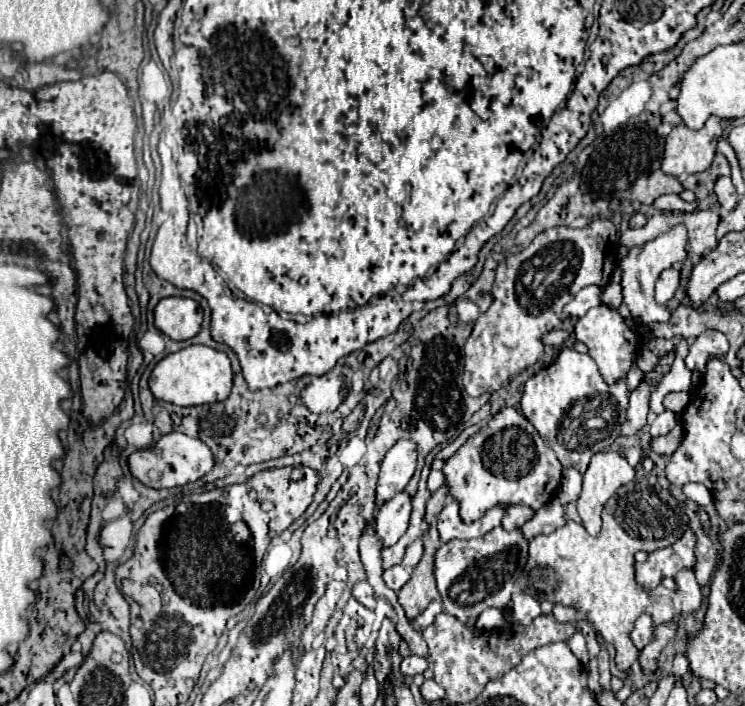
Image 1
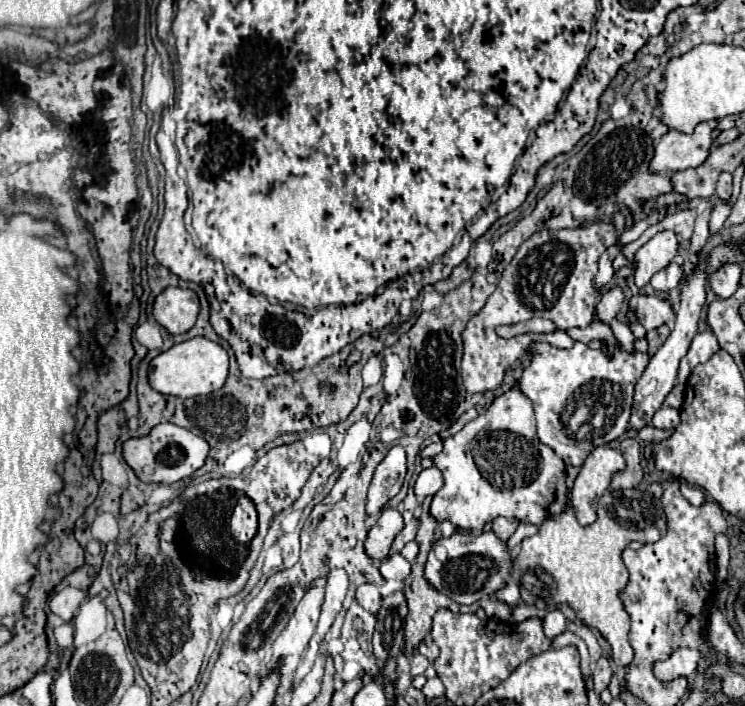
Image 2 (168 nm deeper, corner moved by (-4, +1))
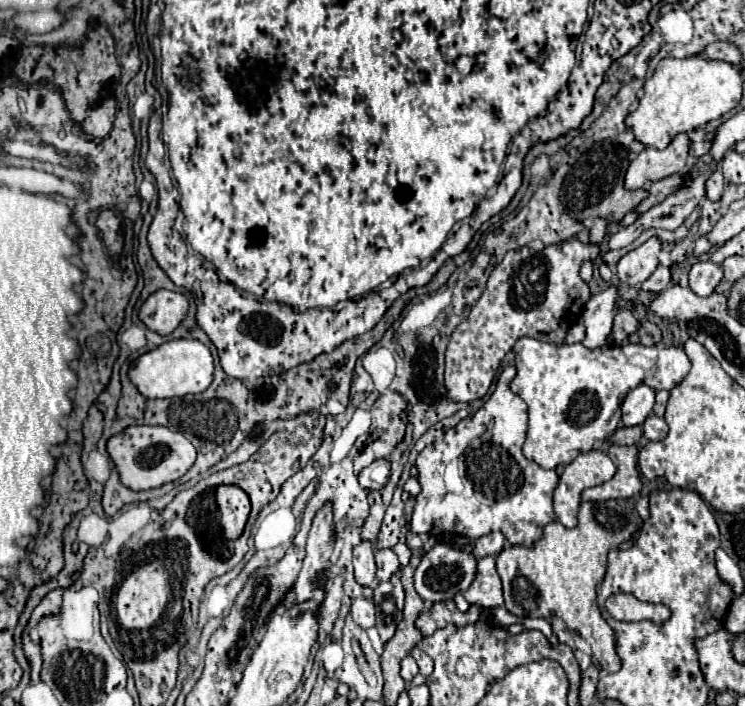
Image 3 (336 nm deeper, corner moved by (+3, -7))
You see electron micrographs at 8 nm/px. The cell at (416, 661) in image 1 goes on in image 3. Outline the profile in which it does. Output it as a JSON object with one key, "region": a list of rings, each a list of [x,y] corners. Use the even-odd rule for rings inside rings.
{"region":[[[411,655],[403,657],[403,661],[401,661],[401,677],[409,683],[417,673],[419,673],[419,667],[417,667],[417,663],[413,661],[413,657],[411,657]]]}

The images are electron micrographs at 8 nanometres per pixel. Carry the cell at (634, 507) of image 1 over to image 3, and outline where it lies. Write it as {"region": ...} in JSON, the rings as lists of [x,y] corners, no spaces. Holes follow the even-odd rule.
{"region":[[[627,499],[581,503],[579,523],[573,529],[553,521],[545,527],[543,539],[531,549],[513,545],[497,555],[497,573],[503,581],[505,609],[517,617],[557,617],[569,631],[579,633],[591,645],[593,661],[607,673],[617,673],[621,659],[615,653],[613,629],[597,607],[597,585],[605,577],[607,553],[629,541],[643,525],[635,505]]]}

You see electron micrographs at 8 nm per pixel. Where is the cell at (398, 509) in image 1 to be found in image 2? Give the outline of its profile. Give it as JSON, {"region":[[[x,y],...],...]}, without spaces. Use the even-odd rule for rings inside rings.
{"region":[[[394,507],[382,509],[376,525],[368,531],[368,539],[364,543],[366,553],[372,559],[378,559],[378,561],[386,559],[392,541],[396,539],[396,535],[402,529],[404,529],[404,517],[402,517],[402,513],[398,509],[394,509]]]}

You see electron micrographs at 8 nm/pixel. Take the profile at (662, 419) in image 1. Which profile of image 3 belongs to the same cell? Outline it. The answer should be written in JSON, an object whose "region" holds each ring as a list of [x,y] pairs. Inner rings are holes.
{"region":[[[649,415],[643,423],[643,437],[647,437],[649,441],[661,441],[667,431],[669,431],[669,427],[665,425],[665,419],[661,419],[657,415]]]}

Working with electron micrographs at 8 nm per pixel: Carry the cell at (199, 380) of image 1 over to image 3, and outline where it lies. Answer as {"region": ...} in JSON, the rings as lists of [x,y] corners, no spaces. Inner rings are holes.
{"region":[[[173,339],[137,357],[129,369],[131,383],[147,399],[183,397],[187,393],[201,393],[213,381],[213,357],[211,351],[195,339]]]}

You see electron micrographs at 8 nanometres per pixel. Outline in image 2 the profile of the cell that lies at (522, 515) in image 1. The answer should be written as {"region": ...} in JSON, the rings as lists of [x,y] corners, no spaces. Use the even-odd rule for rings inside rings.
{"region":[[[496,517],[496,521],[492,521],[492,531],[500,537],[500,539],[510,539],[510,535],[516,531],[516,527],[520,525],[518,519],[506,519],[506,517]]]}

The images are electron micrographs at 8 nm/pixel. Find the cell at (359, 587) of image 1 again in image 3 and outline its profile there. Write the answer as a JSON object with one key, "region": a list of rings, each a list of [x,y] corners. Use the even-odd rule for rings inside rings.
{"region":[[[355,599],[351,605],[351,617],[363,629],[375,625],[375,605],[371,599]]]}

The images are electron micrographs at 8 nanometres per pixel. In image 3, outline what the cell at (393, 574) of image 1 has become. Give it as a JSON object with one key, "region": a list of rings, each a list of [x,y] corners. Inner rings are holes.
{"region":[[[375,549],[375,563],[379,581],[389,581],[389,577],[399,569],[399,559],[391,549]]]}

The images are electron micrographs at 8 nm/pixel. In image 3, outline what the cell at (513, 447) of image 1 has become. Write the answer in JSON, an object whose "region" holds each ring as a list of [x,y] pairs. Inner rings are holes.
{"region":[[[509,365],[501,371],[495,391],[487,399],[487,403],[471,417],[459,421],[455,427],[451,427],[443,441],[437,441],[433,445],[427,445],[421,455],[417,457],[417,469],[419,469],[419,483],[421,493],[415,499],[415,509],[411,517],[411,533],[429,533],[435,537],[443,535],[465,535],[469,539],[477,539],[483,535],[489,535],[493,531],[501,531],[505,539],[511,545],[523,545],[533,547],[543,537],[543,527],[549,525],[555,519],[553,513],[553,489],[559,481],[555,469],[547,471],[541,469],[537,463],[523,457],[521,447],[525,443],[527,435],[527,405],[509,389],[509,381],[515,377],[515,367]],[[451,461],[459,461],[459,479],[463,489],[459,493],[453,493],[445,485],[445,469]]]}

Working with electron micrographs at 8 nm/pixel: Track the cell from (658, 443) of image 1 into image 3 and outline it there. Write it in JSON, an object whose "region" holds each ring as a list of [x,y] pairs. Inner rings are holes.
{"region":[[[637,425],[637,427],[617,427],[615,433],[611,435],[613,443],[617,445],[635,445],[639,443],[639,439],[643,437],[643,429]]]}

